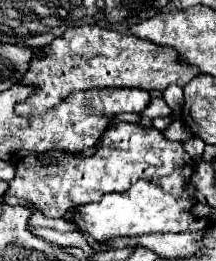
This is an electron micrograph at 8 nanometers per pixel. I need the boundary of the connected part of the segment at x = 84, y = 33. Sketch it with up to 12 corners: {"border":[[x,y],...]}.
{"border":[[98,25],[68,28],[30,63],[44,113],[72,91],[184,87],[176,49]]}

